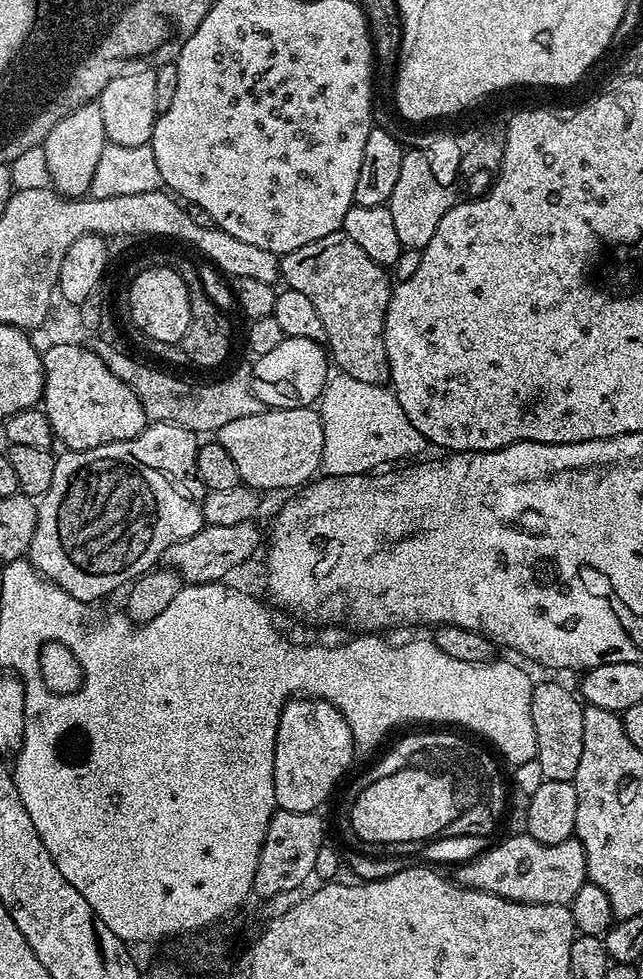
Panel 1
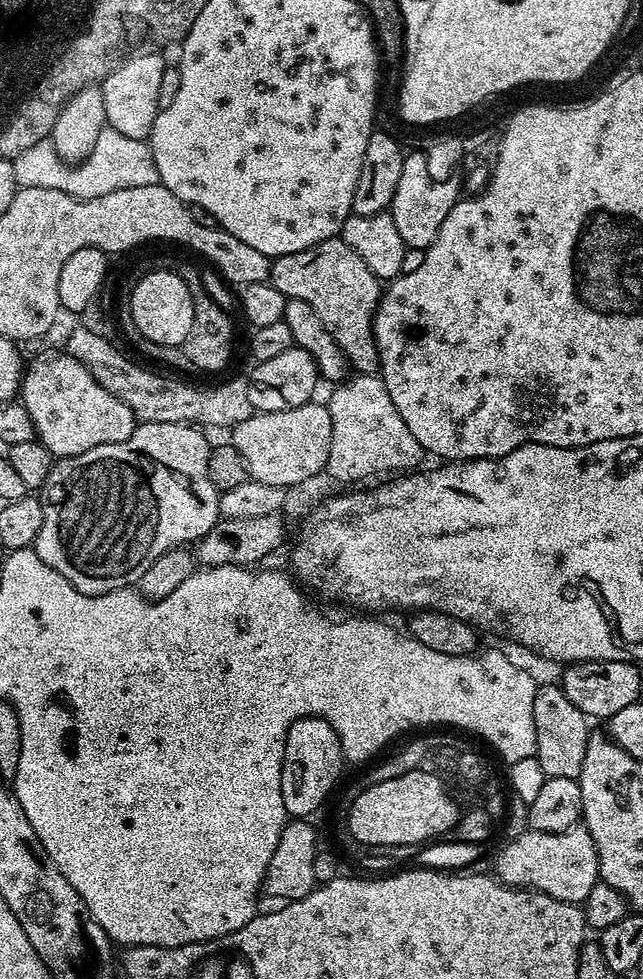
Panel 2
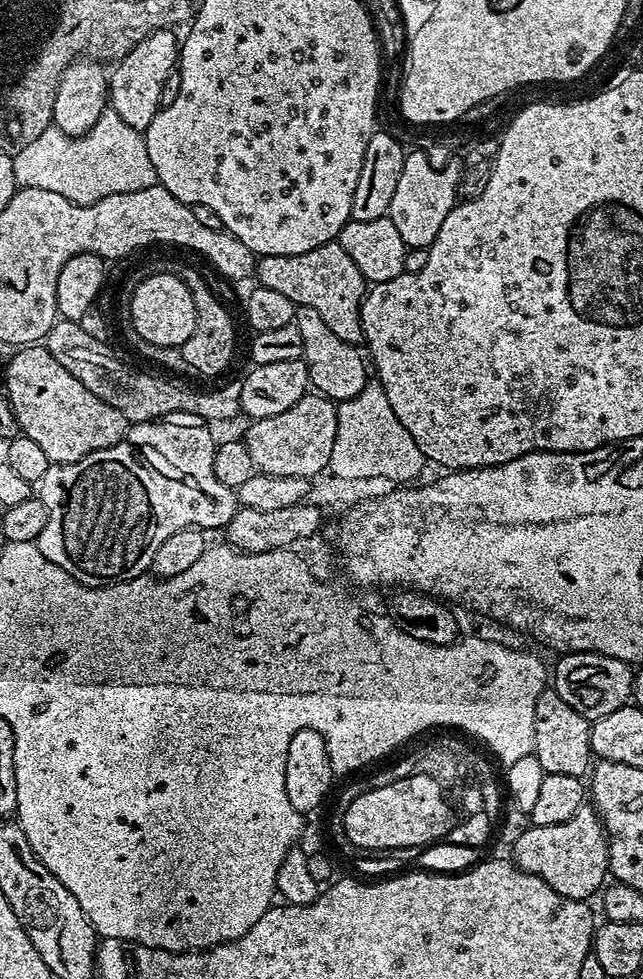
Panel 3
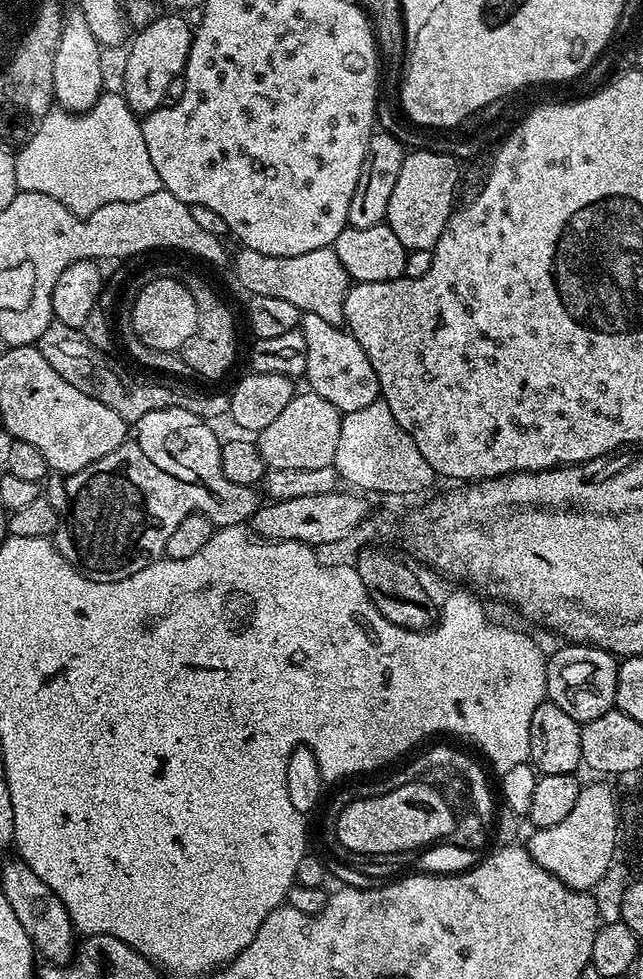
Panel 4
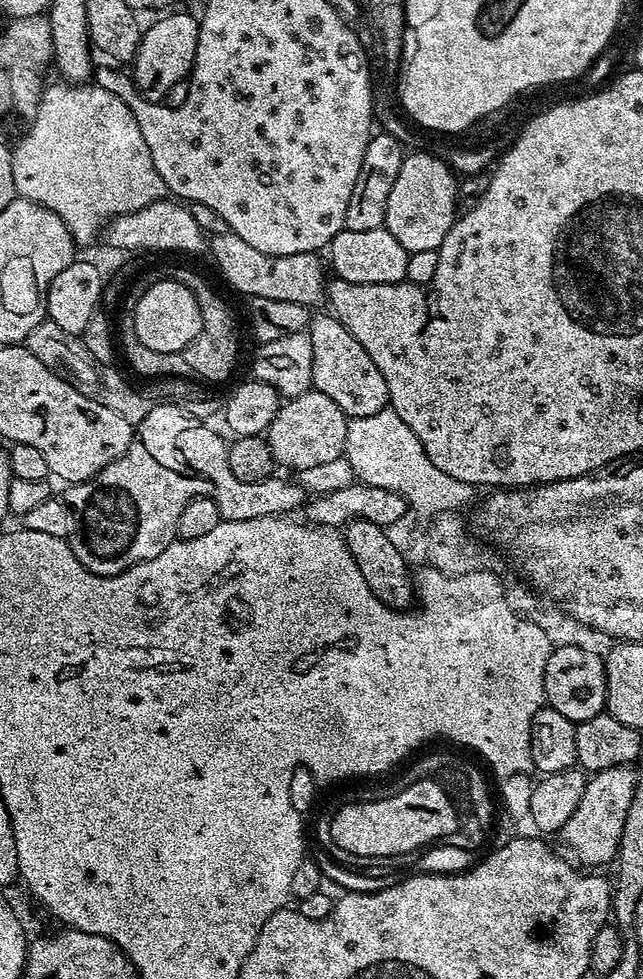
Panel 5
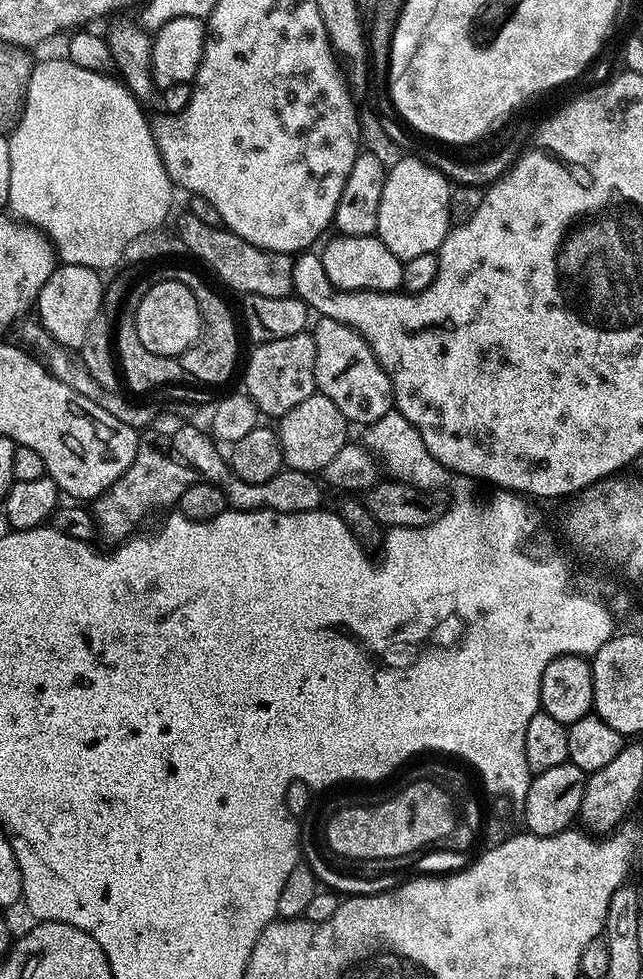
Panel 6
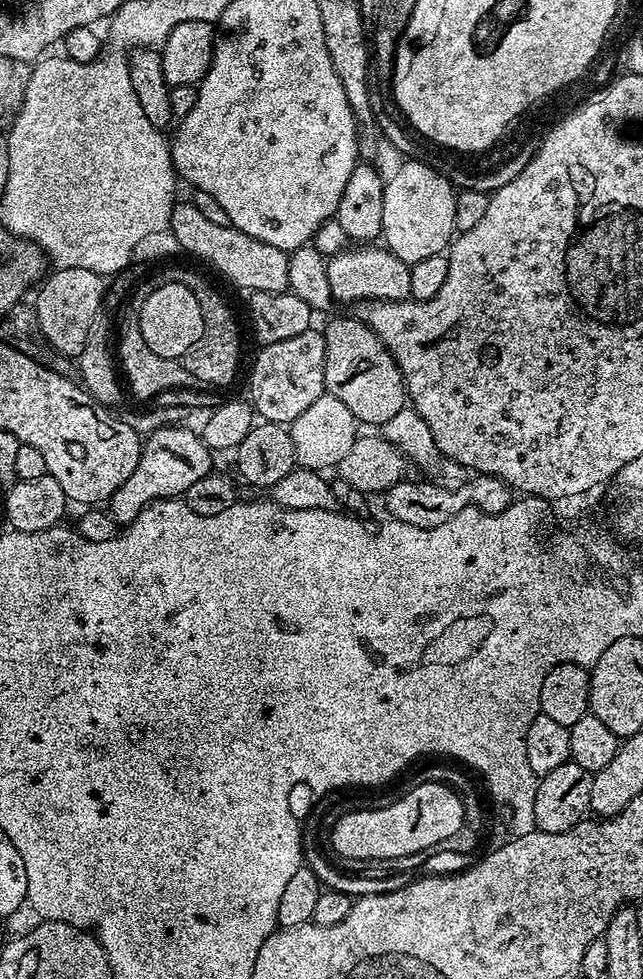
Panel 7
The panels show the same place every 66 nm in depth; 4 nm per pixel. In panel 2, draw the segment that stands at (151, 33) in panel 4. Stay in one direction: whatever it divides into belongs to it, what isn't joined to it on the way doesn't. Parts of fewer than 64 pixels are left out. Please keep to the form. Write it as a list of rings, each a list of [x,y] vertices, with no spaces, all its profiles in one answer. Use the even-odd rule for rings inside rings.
[[[143,52],[129,56],[99,87],[104,95],[107,127],[118,130],[118,134],[126,134],[126,138],[147,141],[151,137],[157,116],[162,112],[158,106],[158,89],[166,61],[156,52]]]

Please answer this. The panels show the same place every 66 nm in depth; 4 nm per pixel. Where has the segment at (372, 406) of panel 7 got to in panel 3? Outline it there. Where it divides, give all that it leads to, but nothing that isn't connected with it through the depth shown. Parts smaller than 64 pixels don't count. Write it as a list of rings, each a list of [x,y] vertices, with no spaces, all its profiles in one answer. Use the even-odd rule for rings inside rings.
[[[310,306],[297,307],[294,323],[298,334],[302,334],[302,359],[308,371],[309,385],[333,402],[349,400],[361,392],[370,380],[370,368],[361,349],[350,342],[342,342],[342,338],[338,338],[338,334],[334,334],[334,330],[322,322],[322,314],[310,310]]]

